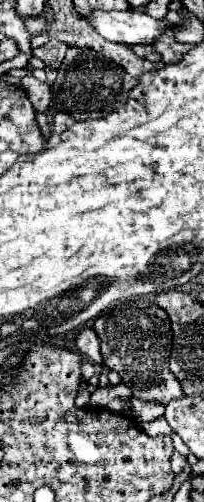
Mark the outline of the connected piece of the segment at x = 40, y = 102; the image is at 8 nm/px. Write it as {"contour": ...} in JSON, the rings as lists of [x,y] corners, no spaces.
{"contour":[[[25,76],[21,80],[21,86],[25,88],[27,98],[31,100],[31,104],[33,104],[33,108],[37,112],[45,112],[49,108],[49,102],[51,102],[51,88],[49,88],[49,84],[39,82],[33,76]]]}

